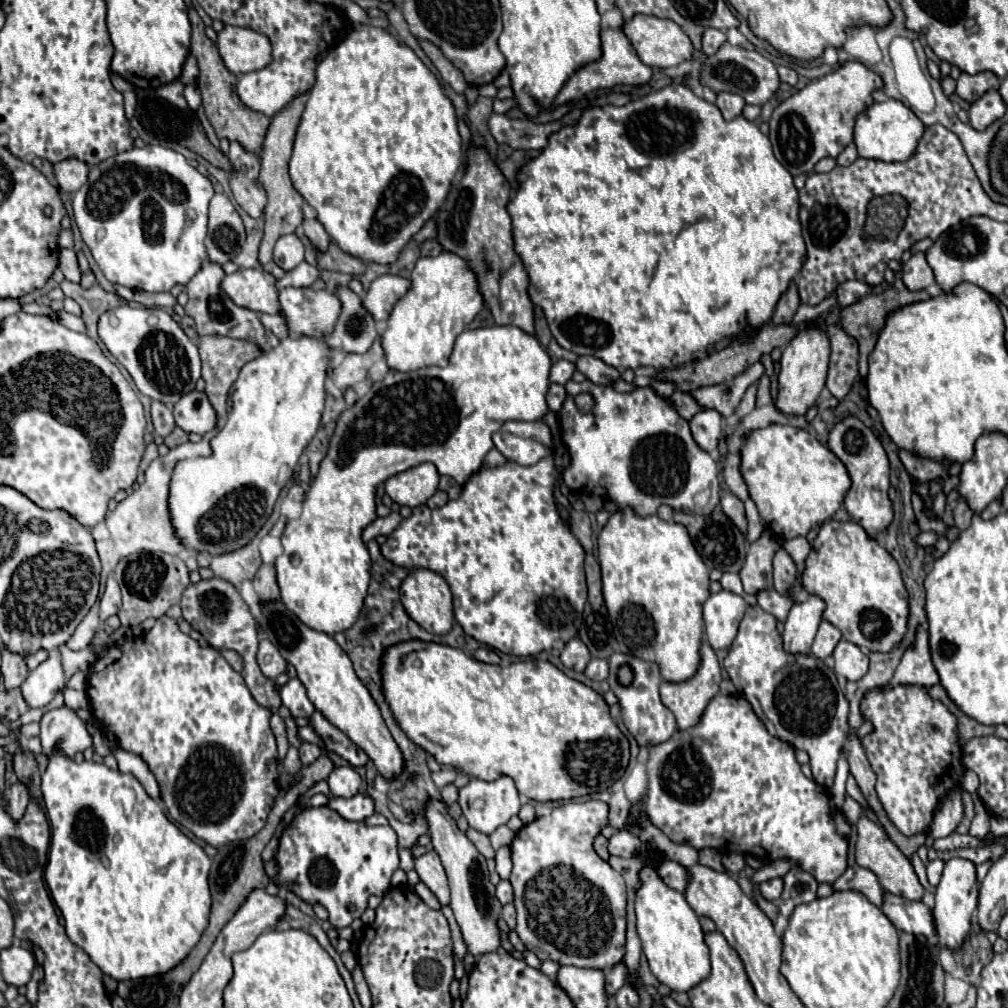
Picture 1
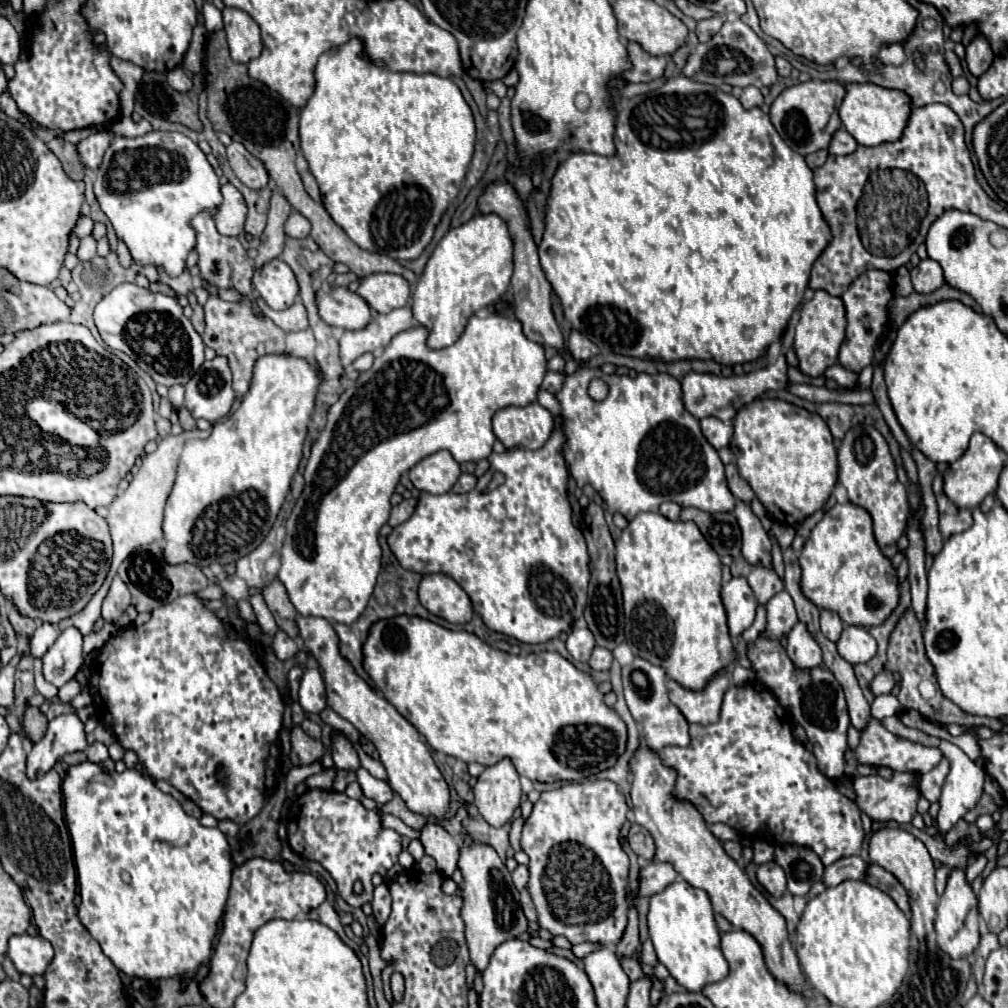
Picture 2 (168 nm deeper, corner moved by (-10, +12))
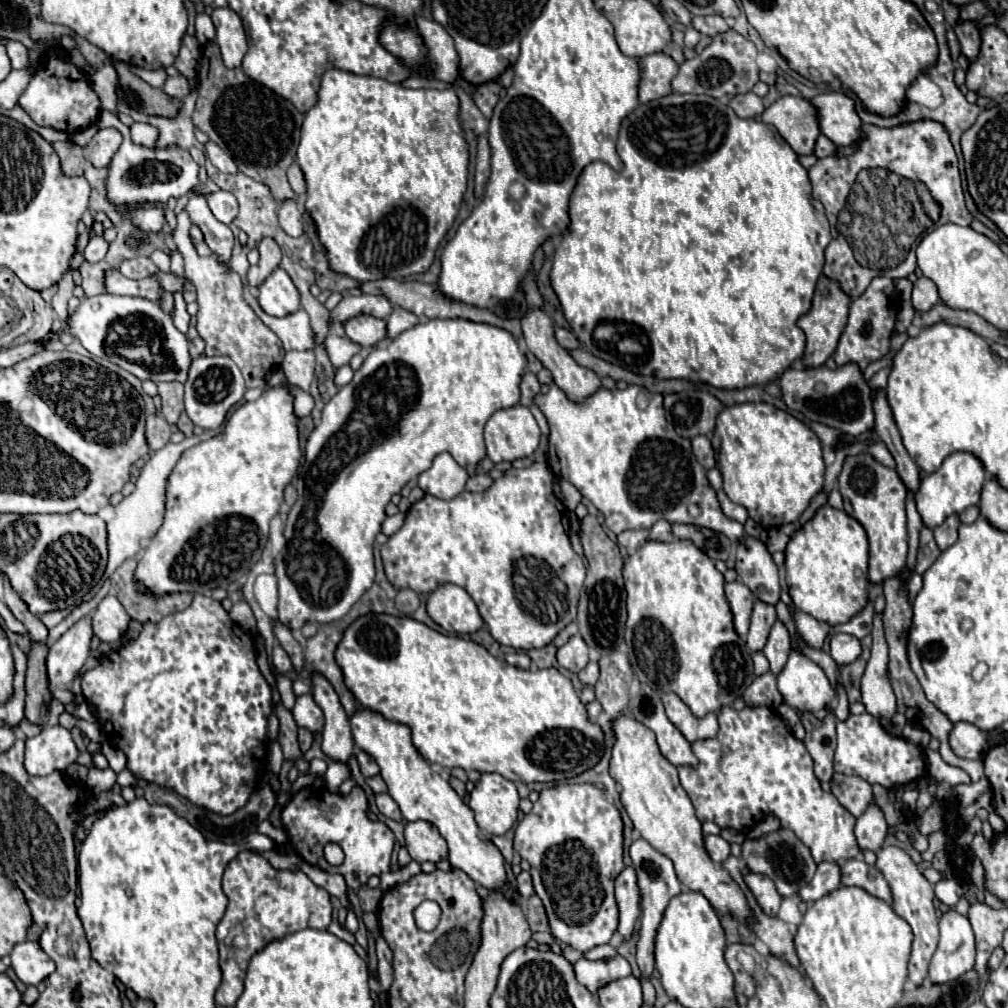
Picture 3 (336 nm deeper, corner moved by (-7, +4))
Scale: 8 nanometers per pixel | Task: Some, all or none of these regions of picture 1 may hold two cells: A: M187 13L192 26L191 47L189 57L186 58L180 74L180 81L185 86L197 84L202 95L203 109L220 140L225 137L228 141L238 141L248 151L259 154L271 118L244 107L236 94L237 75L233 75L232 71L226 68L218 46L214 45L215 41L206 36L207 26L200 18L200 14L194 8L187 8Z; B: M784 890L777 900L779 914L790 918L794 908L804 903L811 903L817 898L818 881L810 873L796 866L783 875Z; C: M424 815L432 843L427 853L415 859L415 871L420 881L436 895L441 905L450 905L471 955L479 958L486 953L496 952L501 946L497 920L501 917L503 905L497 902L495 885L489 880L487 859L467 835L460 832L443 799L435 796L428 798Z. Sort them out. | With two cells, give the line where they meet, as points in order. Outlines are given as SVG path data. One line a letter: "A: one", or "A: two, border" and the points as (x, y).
A: two, border (190, 54), (195, 58), (198, 69), (197, 83)
B: one
C: two, border (430, 849), (437, 854), (446, 875), (450, 892), (450, 904)

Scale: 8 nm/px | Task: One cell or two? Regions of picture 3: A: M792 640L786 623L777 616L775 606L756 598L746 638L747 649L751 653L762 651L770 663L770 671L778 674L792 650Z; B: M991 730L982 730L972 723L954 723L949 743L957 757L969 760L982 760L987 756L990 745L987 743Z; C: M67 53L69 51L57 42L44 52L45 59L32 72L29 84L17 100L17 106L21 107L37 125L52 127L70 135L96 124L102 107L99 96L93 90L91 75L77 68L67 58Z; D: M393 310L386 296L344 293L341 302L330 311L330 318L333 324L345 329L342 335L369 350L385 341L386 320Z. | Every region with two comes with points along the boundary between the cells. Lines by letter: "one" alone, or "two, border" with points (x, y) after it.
A: two, border (778, 618), (771, 625), (762, 650)
B: one
C: one
D: two, border (385, 320), (362, 313), (347, 318), (339, 325)

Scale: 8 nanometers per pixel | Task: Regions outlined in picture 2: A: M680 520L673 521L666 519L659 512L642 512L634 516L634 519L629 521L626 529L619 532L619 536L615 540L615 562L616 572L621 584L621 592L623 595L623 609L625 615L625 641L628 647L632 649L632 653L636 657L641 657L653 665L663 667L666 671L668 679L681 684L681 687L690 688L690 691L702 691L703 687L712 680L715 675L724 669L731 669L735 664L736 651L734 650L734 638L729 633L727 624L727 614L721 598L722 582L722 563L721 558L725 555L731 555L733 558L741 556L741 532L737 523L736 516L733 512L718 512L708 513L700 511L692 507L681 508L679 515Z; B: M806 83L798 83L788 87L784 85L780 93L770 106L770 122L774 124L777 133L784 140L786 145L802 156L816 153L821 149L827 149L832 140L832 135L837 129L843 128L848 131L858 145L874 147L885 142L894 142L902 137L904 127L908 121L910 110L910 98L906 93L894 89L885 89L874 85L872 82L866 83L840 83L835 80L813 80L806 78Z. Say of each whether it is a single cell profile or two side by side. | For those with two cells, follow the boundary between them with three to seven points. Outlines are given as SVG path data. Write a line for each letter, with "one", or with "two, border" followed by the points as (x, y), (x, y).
A: two, border (680, 519), (690, 520), (700, 531), (706, 542), (721, 557)
B: two, border (844, 84), (845, 93), (837, 109), (841, 127)

